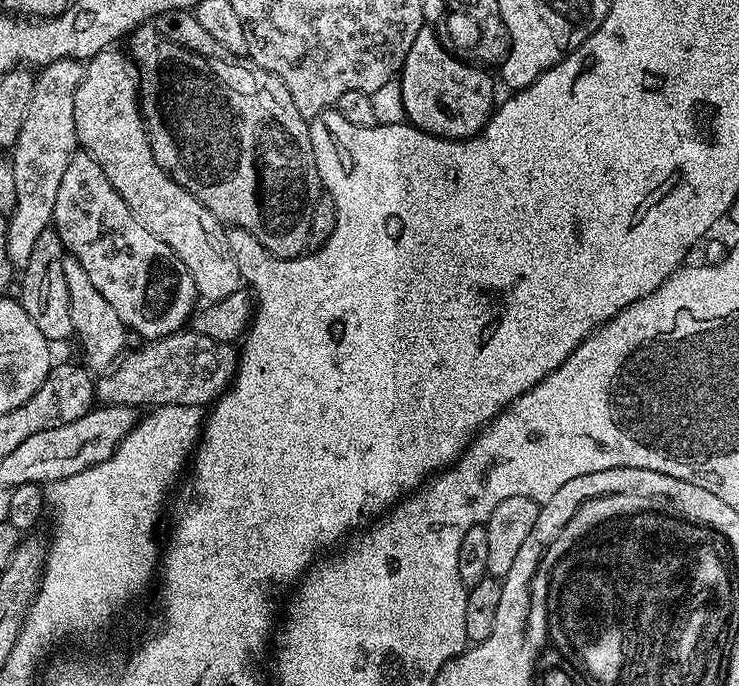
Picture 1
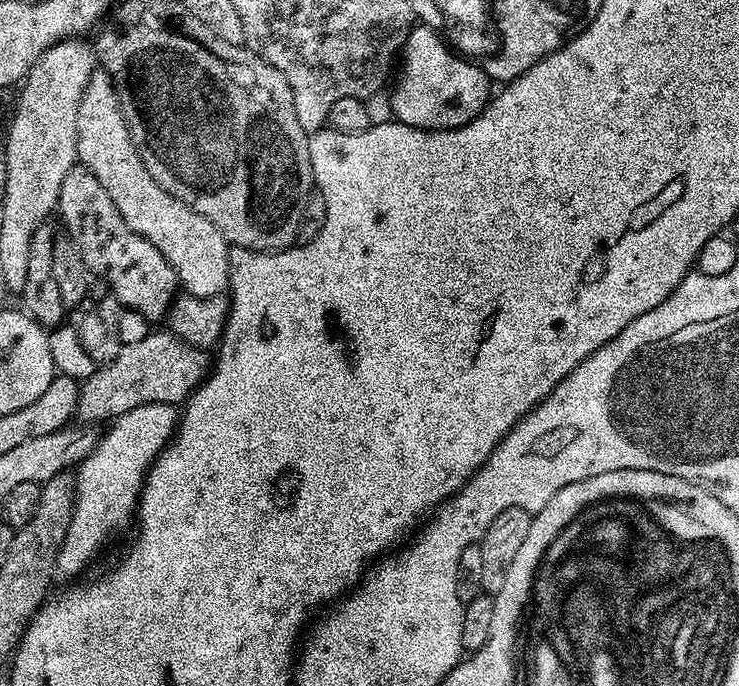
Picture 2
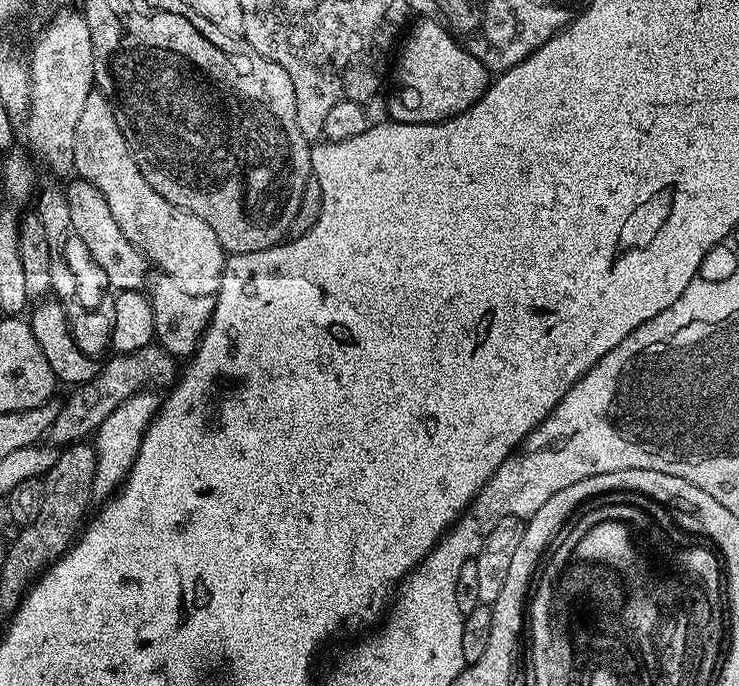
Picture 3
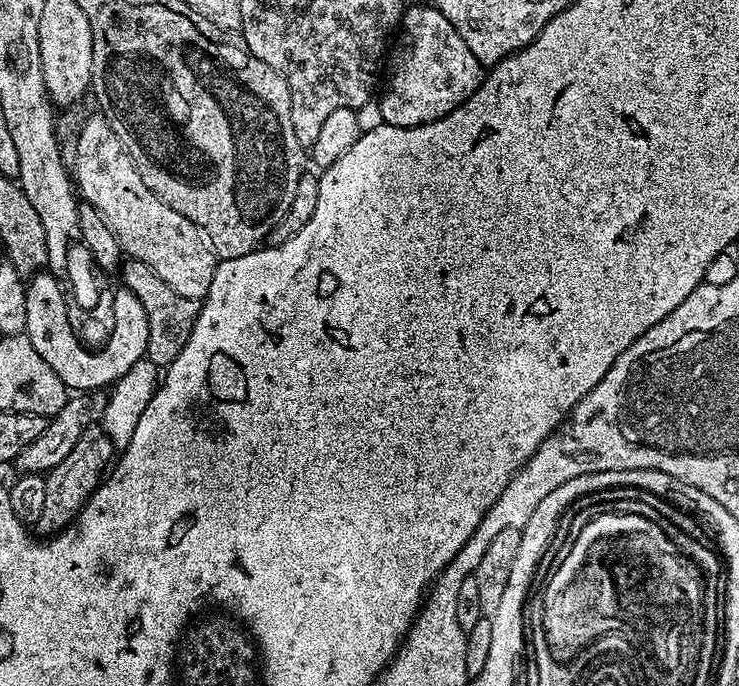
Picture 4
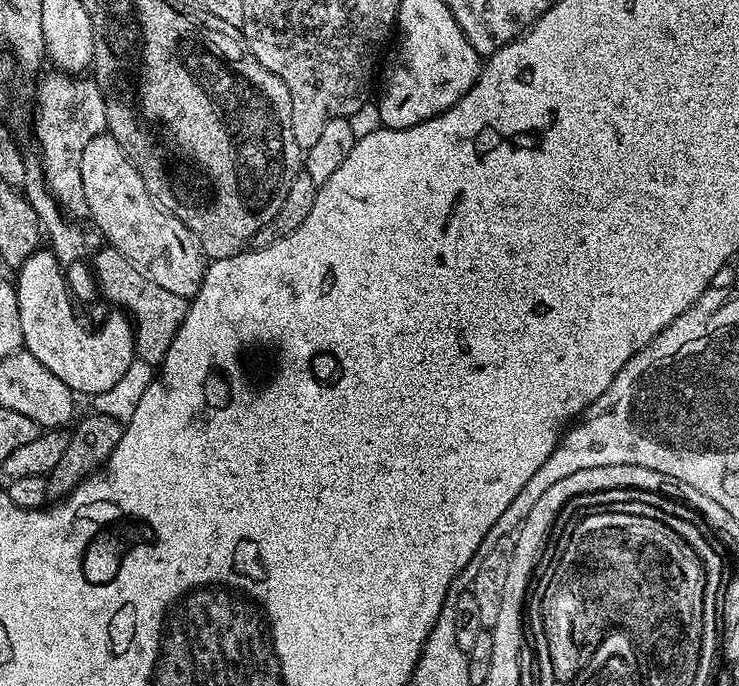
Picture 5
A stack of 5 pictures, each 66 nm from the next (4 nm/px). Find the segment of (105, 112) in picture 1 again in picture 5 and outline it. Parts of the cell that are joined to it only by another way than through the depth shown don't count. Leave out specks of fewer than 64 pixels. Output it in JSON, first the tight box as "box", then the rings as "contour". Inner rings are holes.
{"box":[82,134,206,298],"contour":[[[101,134],[90,138],[86,150],[82,150],[82,190],[86,194],[86,206],[90,220],[100,227],[107,243],[117,248],[130,263],[135,264],[158,286],[170,290],[170,294],[178,294],[185,298],[196,295],[204,277],[206,257],[200,249],[196,236],[172,212],[160,207],[155,198],[146,190],[146,182],[138,174],[138,170],[128,160],[122,146],[110,134]]]}

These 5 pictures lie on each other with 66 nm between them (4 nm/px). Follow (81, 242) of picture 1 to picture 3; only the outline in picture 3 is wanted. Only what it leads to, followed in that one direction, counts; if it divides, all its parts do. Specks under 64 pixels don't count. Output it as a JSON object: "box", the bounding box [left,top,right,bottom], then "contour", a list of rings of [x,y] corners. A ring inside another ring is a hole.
{"box":[64,178,150,292],"contour":[[[79,178],[73,179],[73,181],[73,184],[64,192],[66,202],[70,206],[72,234],[86,242],[87,249],[90,250],[90,254],[93,255],[98,266],[106,272],[113,289],[121,292],[143,289],[150,280],[148,257],[139,248],[132,245],[130,238],[126,238],[126,234],[122,234],[118,222],[114,222],[114,214],[110,214],[110,206],[106,206],[104,195],[90,182]]]}

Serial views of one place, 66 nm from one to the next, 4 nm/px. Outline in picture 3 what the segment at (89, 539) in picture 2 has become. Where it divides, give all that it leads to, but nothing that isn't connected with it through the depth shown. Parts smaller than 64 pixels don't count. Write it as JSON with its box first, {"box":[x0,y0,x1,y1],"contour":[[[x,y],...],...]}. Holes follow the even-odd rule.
{"box":[93,390,161,497],"contour":[[[152,390],[135,392],[133,396],[126,398],[126,402],[122,402],[122,406],[118,406],[118,410],[114,410],[114,414],[110,414],[110,418],[106,418],[106,422],[102,422],[100,428],[96,429],[94,433],[96,473],[93,480],[93,497],[111,497],[128,477],[128,472],[132,469],[132,463],[140,449],[144,432],[151,426],[152,420],[160,410],[161,397],[159,395],[156,397],[154,393],[155,391]]]}

